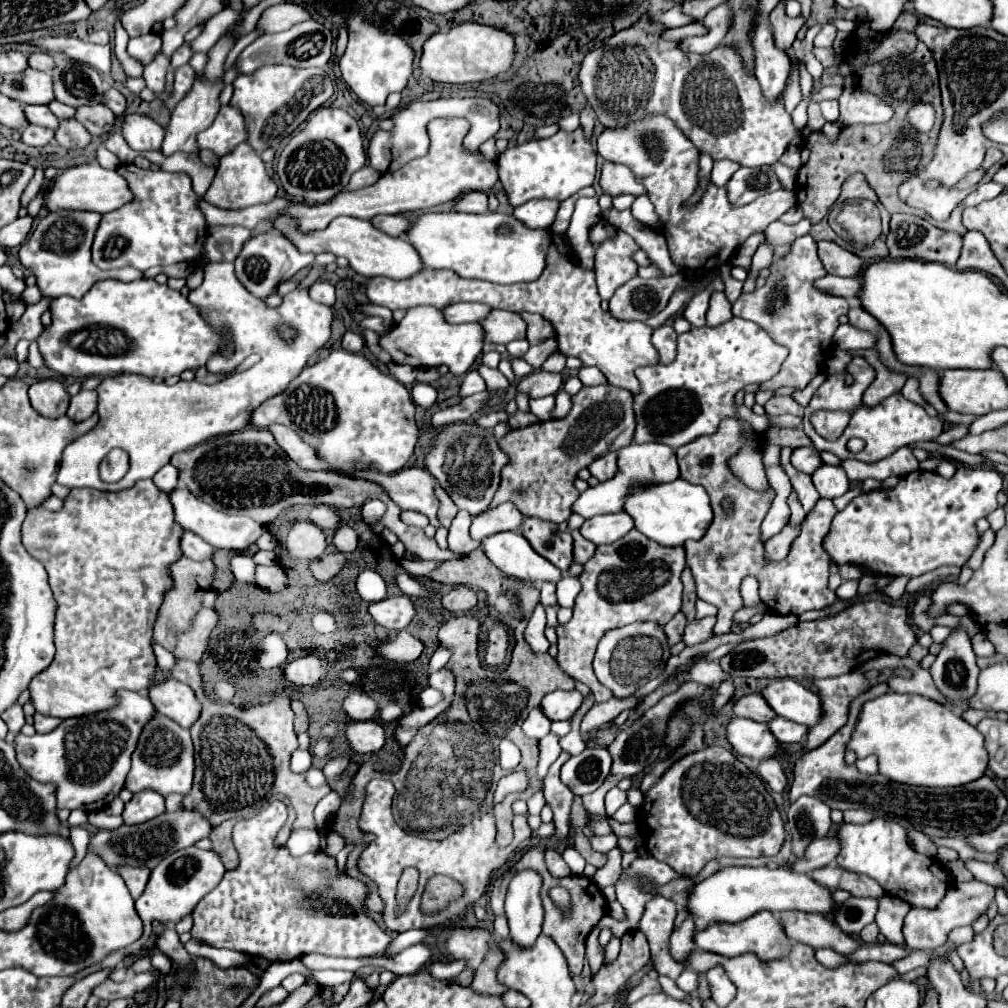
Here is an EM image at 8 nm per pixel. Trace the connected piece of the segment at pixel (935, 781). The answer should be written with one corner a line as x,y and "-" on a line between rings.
887,692
875,700
869,700
861,710
857,730
847,748
855,750
857,758
865,758
869,754
877,756
879,774
893,782
911,784
911,786
929,786
929,788
955,788
979,780
985,774
989,762
989,754
985,750
985,738
975,726
967,724
961,716
953,714
949,708
919,694

